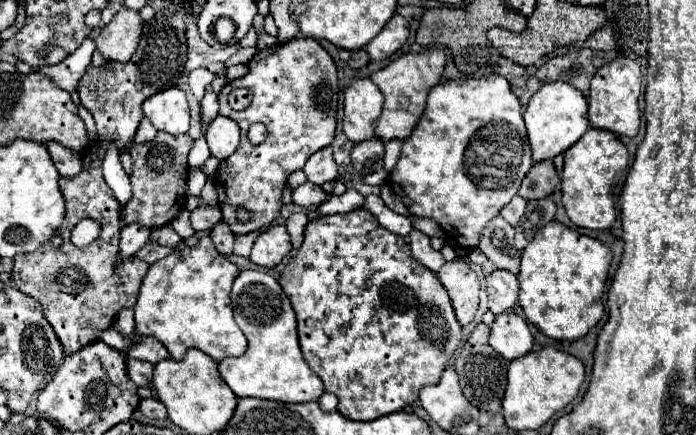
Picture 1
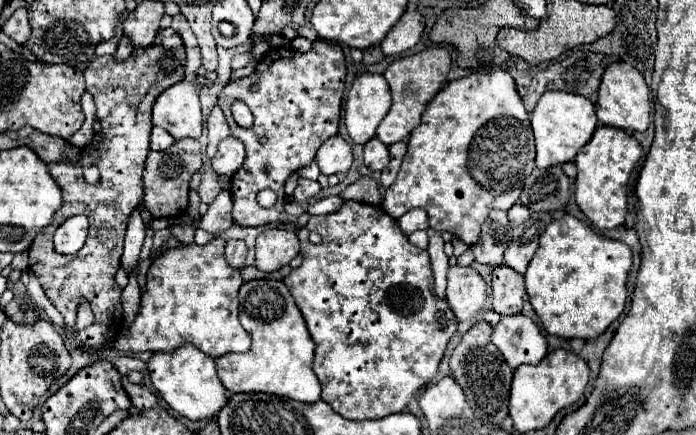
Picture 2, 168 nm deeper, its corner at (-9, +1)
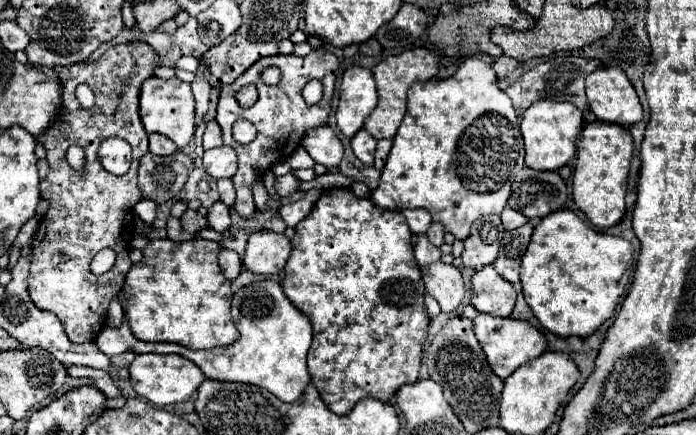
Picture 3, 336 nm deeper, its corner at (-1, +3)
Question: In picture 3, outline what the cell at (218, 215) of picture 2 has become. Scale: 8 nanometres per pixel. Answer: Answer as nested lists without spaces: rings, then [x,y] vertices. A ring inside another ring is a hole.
[[[215,202],[213,208],[207,214],[209,226],[217,232],[225,232],[231,226],[231,216],[229,216],[229,206],[225,206],[223,202]]]

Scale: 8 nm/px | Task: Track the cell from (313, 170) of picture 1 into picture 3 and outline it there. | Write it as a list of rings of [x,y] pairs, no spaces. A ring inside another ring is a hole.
[[[319,126],[307,130],[303,136],[301,146],[309,152],[309,156],[323,166],[339,166],[343,158],[343,144],[335,136],[335,132],[329,126]]]

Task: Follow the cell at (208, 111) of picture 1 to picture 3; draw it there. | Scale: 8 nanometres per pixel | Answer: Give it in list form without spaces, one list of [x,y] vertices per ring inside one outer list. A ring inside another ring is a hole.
[[[215,120],[207,122],[207,130],[203,134],[203,148],[211,150],[211,148],[221,146],[221,144],[223,144],[223,140],[221,140],[221,128],[219,128],[219,124]]]

